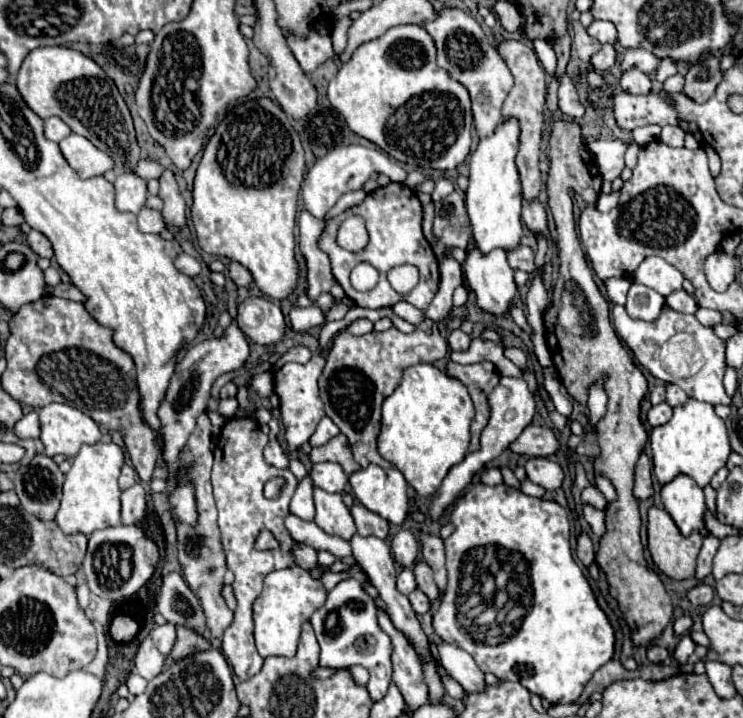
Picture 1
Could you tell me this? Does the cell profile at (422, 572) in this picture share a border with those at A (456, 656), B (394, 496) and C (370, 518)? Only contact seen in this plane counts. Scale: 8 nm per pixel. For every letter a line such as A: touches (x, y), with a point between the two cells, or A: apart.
A: apart
B: apart
C: apart

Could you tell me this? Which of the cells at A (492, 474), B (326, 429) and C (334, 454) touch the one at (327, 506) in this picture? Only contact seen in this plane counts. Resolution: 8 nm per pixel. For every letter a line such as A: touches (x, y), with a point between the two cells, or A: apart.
A: apart
B: apart
C: apart

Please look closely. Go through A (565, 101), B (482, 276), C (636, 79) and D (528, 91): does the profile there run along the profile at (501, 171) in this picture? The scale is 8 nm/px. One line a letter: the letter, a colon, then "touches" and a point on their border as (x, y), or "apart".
A: apart
B: touches (490, 250)
C: apart
D: touches (518, 152)

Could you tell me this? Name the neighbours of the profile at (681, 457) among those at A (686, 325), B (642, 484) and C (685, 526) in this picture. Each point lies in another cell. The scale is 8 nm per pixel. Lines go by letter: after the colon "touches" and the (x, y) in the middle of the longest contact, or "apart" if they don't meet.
A: touches (701, 400)
B: touches (652, 465)
C: touches (688, 477)

